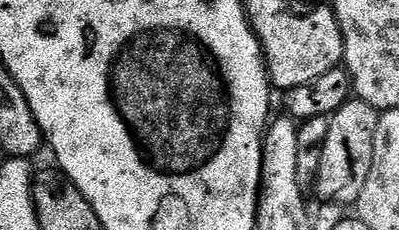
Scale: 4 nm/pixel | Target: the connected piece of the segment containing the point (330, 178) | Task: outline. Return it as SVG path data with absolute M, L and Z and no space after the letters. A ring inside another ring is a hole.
M351 99L345 106L329 118L329 130L323 147L323 159L315 182L315 190L320 200L342 207L352 206L371 175L371 163L375 155L375 131L379 127L379 110L366 101Z

